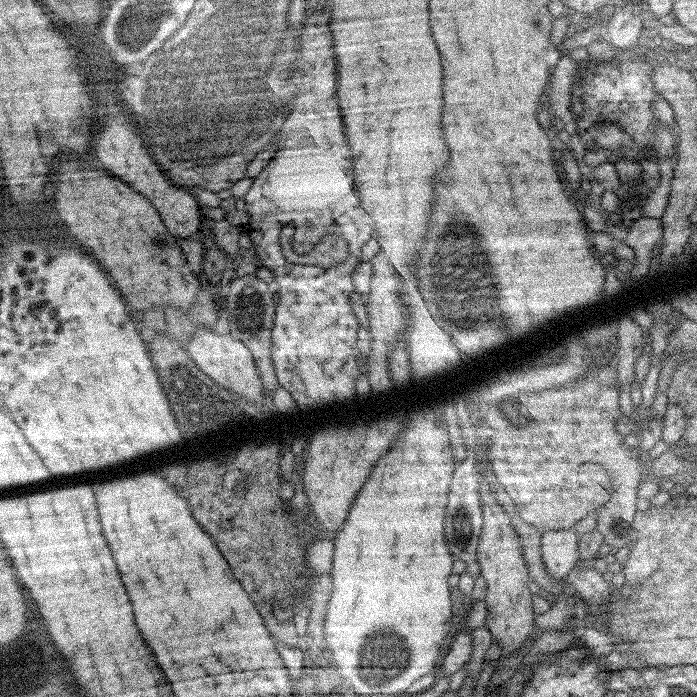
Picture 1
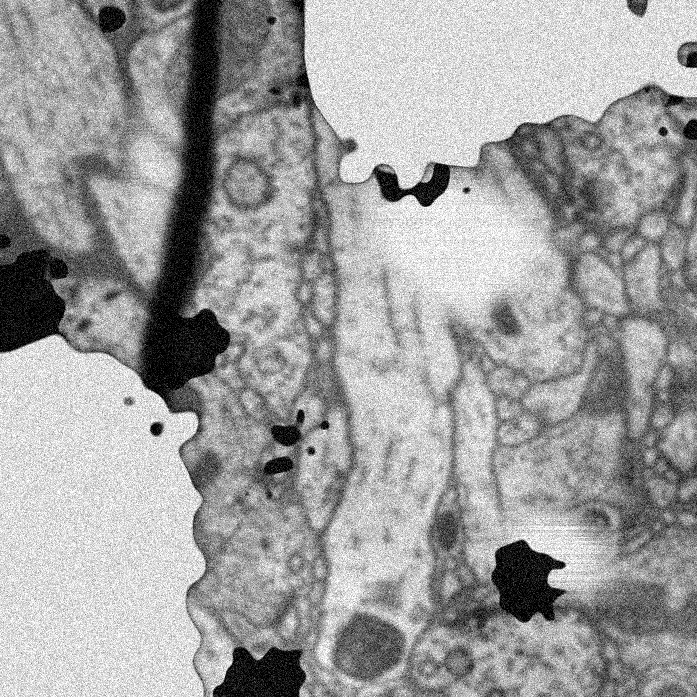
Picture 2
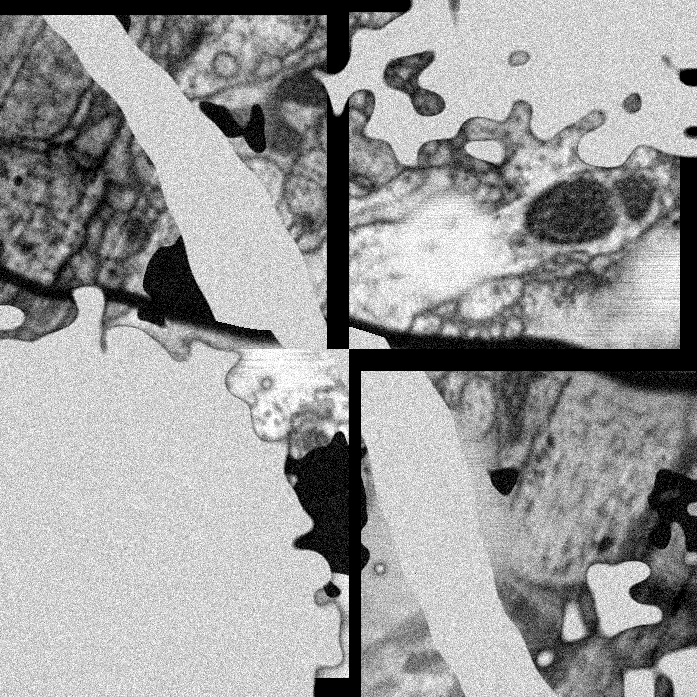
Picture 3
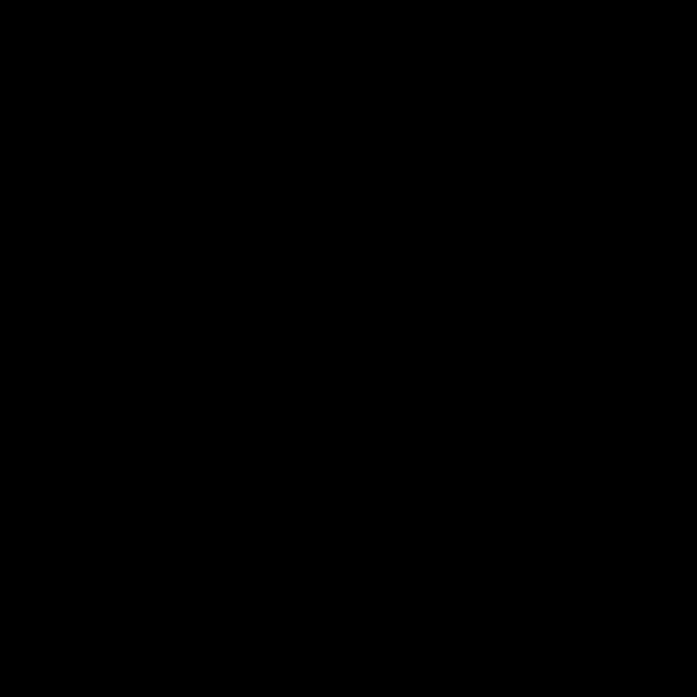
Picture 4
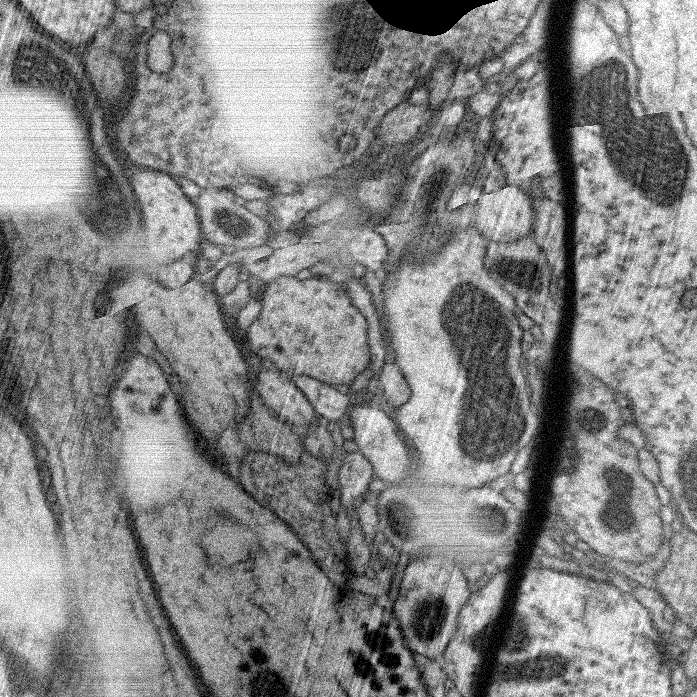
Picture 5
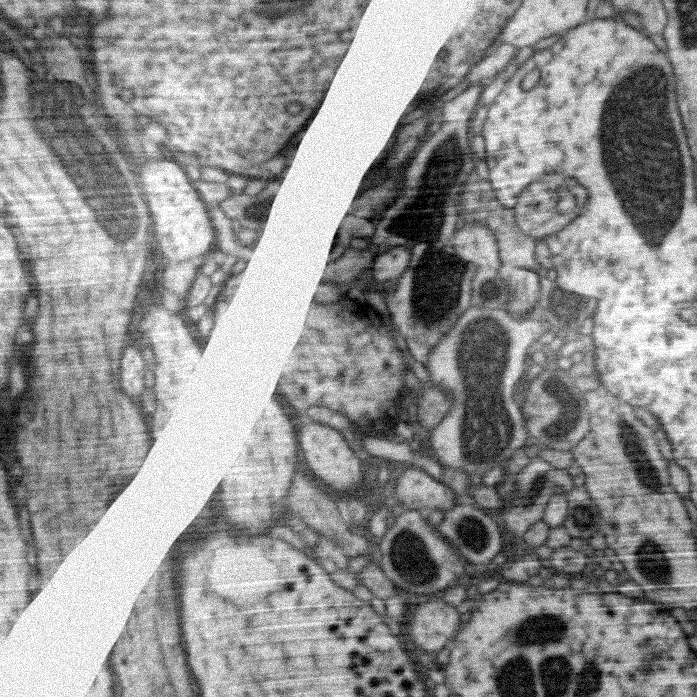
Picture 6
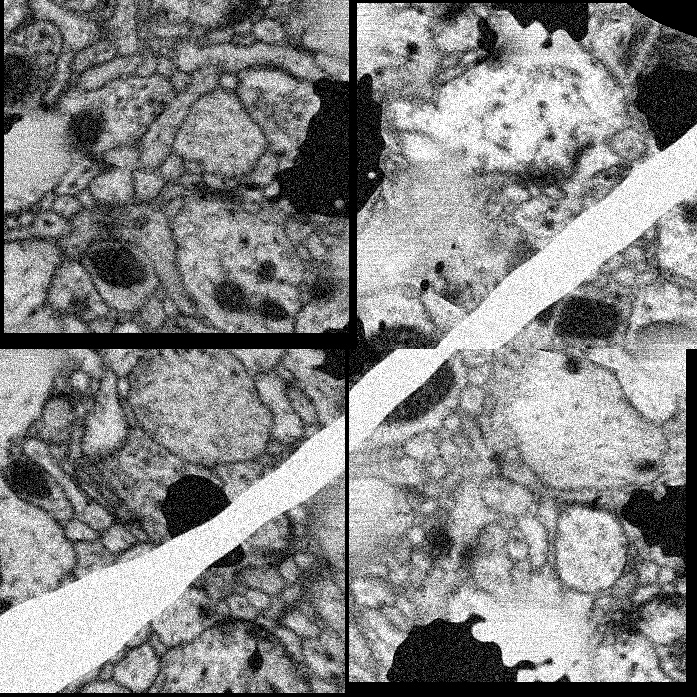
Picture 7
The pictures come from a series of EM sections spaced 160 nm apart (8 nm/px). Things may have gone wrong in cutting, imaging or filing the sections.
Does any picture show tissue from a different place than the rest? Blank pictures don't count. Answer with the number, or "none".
7

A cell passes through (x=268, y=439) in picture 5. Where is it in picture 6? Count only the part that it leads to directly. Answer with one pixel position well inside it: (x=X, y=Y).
(x=318, y=509)

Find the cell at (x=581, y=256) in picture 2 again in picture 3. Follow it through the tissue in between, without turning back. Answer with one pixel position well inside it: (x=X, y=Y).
(x=123, y=235)

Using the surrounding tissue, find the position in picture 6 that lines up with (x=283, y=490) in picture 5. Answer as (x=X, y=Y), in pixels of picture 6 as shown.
(x=305, y=517)

